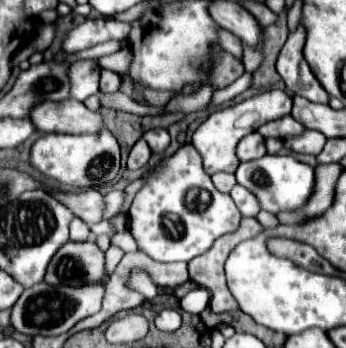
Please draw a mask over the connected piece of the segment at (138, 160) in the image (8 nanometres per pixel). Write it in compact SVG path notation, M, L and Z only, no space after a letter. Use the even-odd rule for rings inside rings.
M139 139L139 141L133 145L131 153L129 153L127 167L129 167L129 171L137 171L137 169L145 167L145 165L149 163L149 159L151 159L151 149L149 149L149 145L147 145L145 139Z

